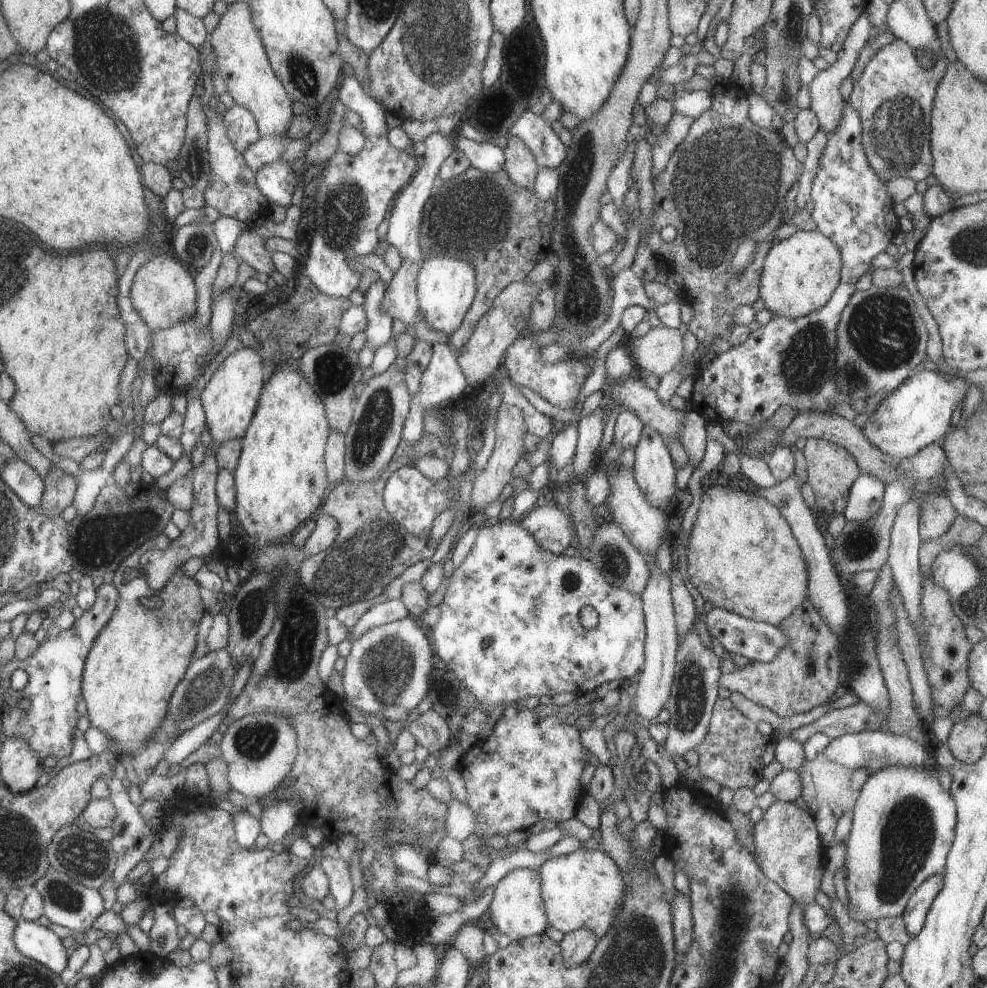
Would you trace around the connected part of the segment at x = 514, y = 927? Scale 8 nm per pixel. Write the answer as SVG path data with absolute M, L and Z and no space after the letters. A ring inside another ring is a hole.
M517 868L511 870L498 884L495 886L494 897L489 906L491 912L492 924L497 926L498 932L506 934L512 941L533 937L546 932L549 927L547 914L545 911L544 899L541 892L542 877L540 873L533 868Z

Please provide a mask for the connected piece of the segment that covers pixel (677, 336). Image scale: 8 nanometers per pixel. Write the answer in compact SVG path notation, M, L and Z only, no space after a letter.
M660 324L639 337L629 337L629 353L638 372L663 377L682 358L683 334Z

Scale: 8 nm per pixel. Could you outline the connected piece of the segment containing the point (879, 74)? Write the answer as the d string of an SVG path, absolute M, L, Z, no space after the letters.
M894 39L883 46L867 62L866 68L853 78L848 102L860 116L863 149L869 165L883 181L904 177L918 182L933 173L931 112L938 83L948 64L946 55L942 53L935 65L926 70L907 42Z

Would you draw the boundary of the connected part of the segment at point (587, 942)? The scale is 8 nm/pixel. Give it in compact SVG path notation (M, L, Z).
M576 929L574 932L566 933L564 939L559 942L566 966L584 964L594 952L598 941L590 929Z

